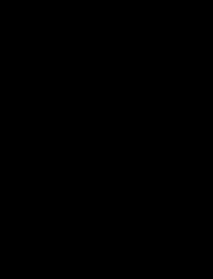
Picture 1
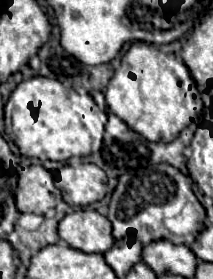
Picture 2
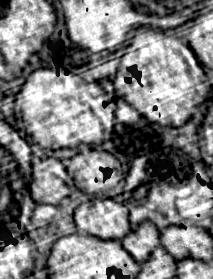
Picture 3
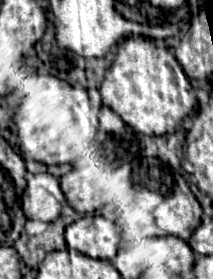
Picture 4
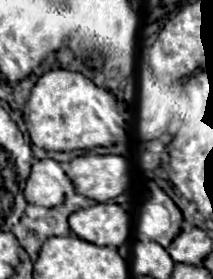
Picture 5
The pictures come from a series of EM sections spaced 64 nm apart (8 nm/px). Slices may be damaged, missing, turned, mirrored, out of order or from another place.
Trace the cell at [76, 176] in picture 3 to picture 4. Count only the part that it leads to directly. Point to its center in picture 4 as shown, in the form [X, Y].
[90, 189]

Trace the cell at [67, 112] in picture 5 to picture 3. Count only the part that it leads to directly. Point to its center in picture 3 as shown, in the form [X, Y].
[60, 110]

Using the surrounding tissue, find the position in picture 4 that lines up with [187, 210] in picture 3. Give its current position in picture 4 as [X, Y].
[166, 221]

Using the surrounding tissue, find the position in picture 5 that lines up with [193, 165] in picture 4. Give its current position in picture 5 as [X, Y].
[174, 172]

